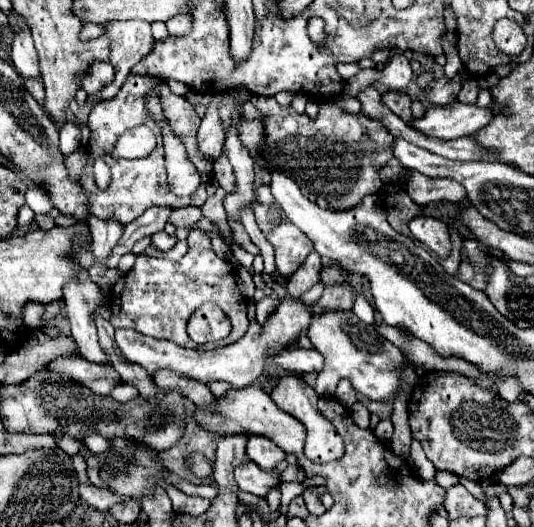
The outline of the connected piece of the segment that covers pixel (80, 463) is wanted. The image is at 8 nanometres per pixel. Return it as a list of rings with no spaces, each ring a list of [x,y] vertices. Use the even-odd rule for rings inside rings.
[[[79,453],[71,456],[71,458],[74,470],[76,470],[76,474],[78,474],[78,479],[80,482],[89,482],[86,461]]]

